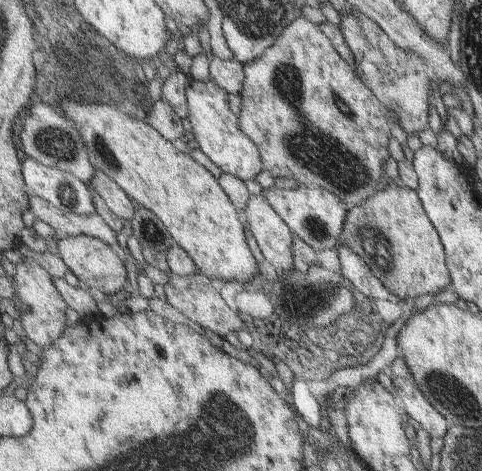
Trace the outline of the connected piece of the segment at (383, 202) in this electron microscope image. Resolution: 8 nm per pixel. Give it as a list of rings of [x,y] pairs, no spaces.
[[[399,183],[386,184],[381,192],[375,192],[363,204],[348,208],[338,244],[347,244],[357,256],[368,262],[375,278],[381,278],[382,284],[399,300],[435,294],[451,284],[447,261],[443,260],[443,248],[435,228],[425,216],[415,191],[399,186]]]

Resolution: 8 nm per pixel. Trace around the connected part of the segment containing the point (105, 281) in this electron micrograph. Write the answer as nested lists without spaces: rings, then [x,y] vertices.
[[[85,234],[67,236],[67,238],[59,239],[58,250],[66,267],[72,271],[82,284],[87,285],[92,291],[115,295],[127,287],[126,282],[131,272],[120,254],[105,241]]]

